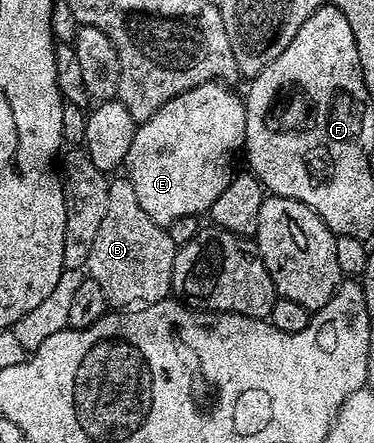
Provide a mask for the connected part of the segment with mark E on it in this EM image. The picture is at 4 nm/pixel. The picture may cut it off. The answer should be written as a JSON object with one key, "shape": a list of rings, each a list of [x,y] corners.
{"shape":[[[223,82],[198,85],[162,105],[137,126],[126,164],[138,205],[162,228],[178,217],[211,212],[222,189],[232,180],[232,158],[244,145],[246,113],[243,98]]]}

